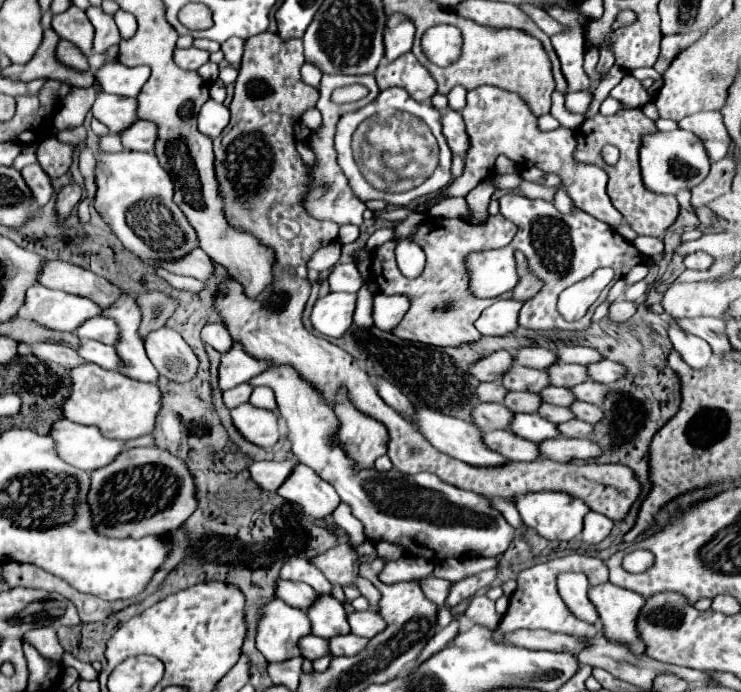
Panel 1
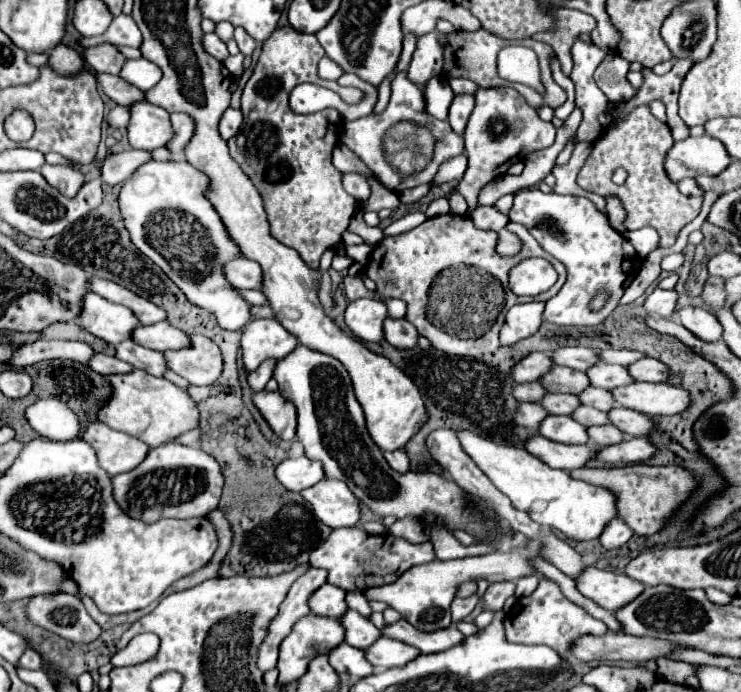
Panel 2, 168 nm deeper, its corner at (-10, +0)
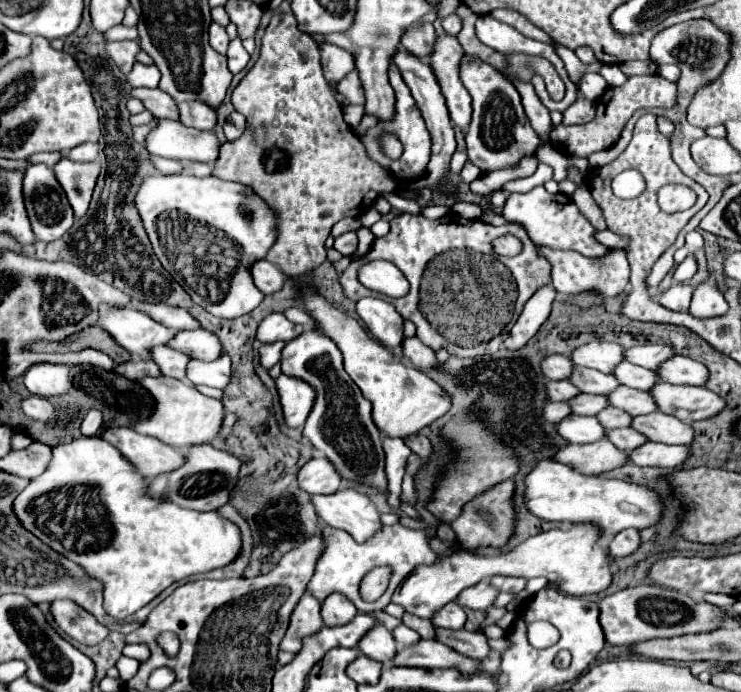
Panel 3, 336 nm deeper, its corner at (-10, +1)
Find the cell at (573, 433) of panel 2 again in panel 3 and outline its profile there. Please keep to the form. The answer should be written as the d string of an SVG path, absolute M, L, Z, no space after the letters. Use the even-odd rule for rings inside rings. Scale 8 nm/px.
M569 415L563 419L563 423L557 425L557 431L569 443L595 443L607 435L605 427L595 417L581 415Z

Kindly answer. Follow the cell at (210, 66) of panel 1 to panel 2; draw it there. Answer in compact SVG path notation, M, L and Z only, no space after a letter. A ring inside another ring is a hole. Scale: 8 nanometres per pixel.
M237 54L237 56L229 56L225 62L225 68L233 74L233 76L241 76L241 64L243 64L243 54Z

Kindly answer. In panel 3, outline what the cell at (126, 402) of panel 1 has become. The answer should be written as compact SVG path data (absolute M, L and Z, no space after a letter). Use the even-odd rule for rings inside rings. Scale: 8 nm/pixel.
M147 377L141 381L141 385L153 395L155 399L155 411L147 421L139 421L133 425L135 431L143 435L157 437L159 441L171 445L171 447L193 447L201 443L211 443L215 439L225 439L221 435L223 425L223 403L219 399L207 397L199 393L189 381L171 379L171 377Z

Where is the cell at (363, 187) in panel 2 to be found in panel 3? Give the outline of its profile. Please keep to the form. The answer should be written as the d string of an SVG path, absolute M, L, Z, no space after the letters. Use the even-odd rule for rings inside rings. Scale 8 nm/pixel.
M395 192L384 193L382 196L391 204L393 210L399 213L404 212L412 215L419 215L424 209L416 200L402 198L398 194L395 194Z

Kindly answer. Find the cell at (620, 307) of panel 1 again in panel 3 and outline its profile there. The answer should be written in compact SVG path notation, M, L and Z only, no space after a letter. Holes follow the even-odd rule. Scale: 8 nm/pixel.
M673 285L669 291L665 291L665 295L661 297L661 305L671 309L671 311L677 311L677 309L683 309L683 305L687 305L683 311L689 309L691 305L691 297L693 297L693 287L691 285Z

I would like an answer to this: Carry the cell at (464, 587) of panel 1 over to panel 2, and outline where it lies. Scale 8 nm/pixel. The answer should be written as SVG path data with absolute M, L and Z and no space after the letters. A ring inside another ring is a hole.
M469 596L469 598L455 598L451 604L451 614L453 614L453 622L463 620L475 606L479 604L479 596Z

